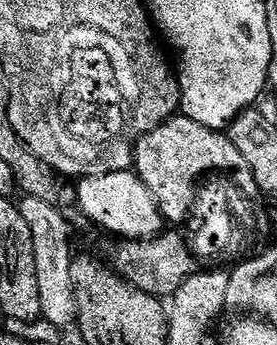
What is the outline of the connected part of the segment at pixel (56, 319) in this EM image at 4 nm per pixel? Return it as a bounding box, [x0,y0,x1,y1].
[19,196,77,329]

